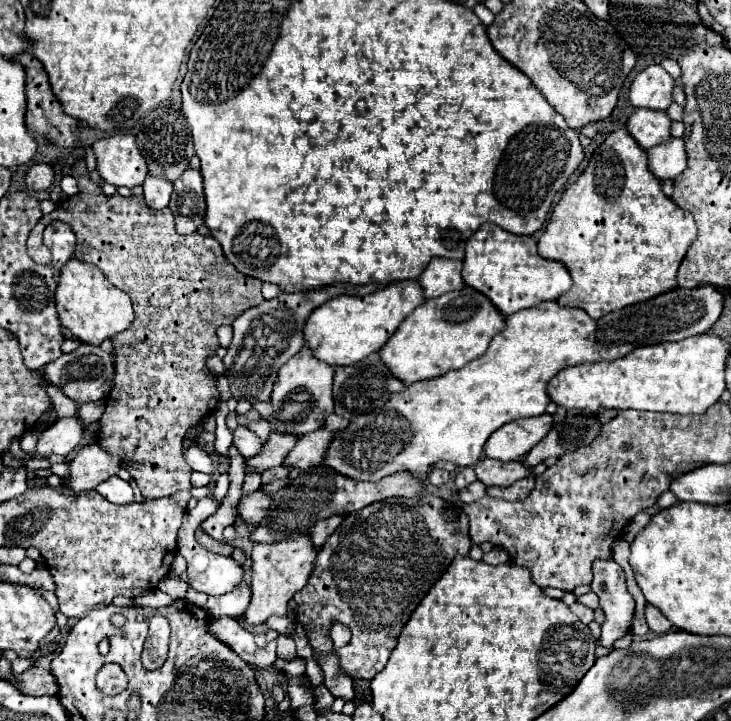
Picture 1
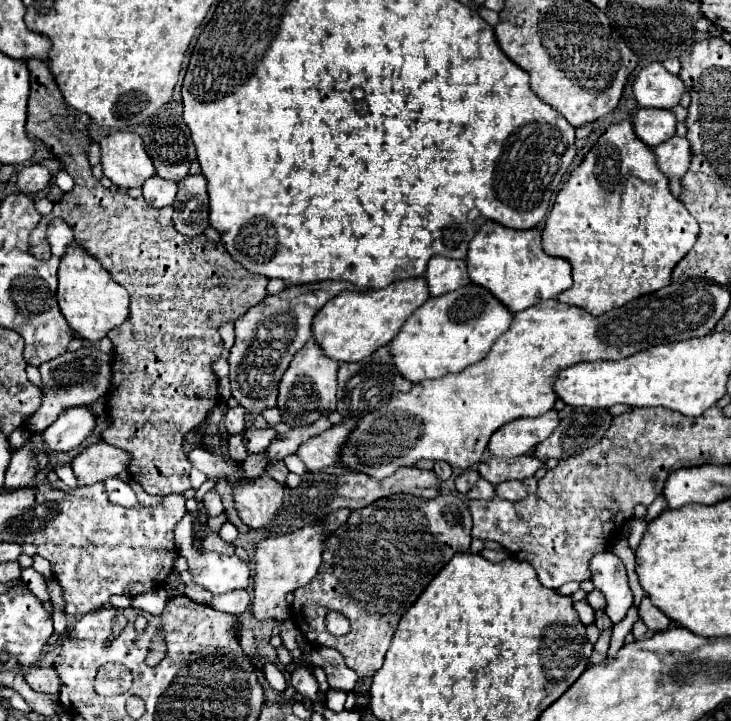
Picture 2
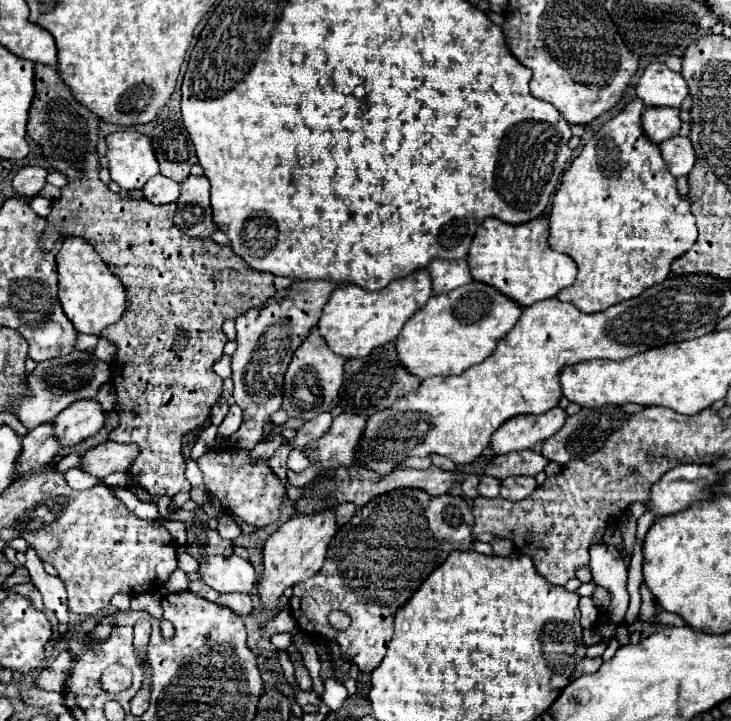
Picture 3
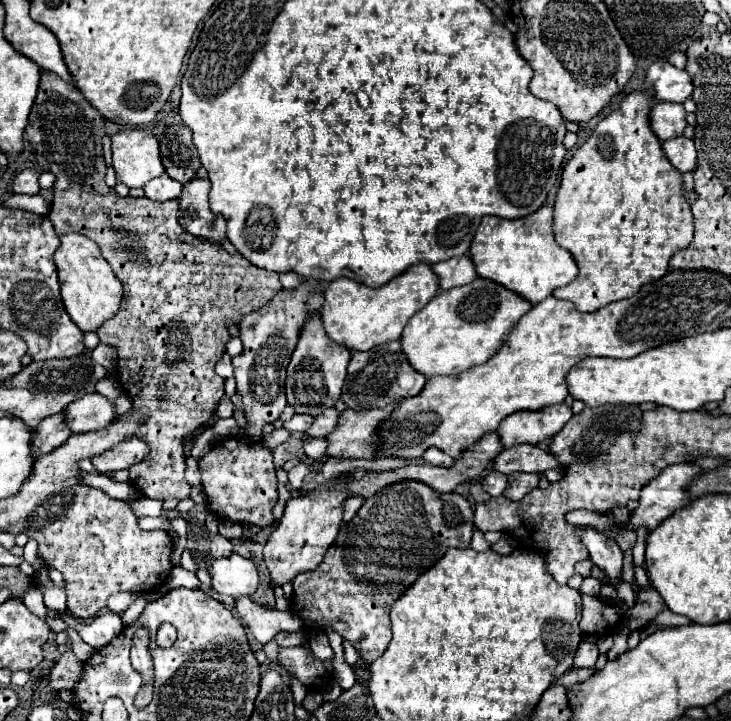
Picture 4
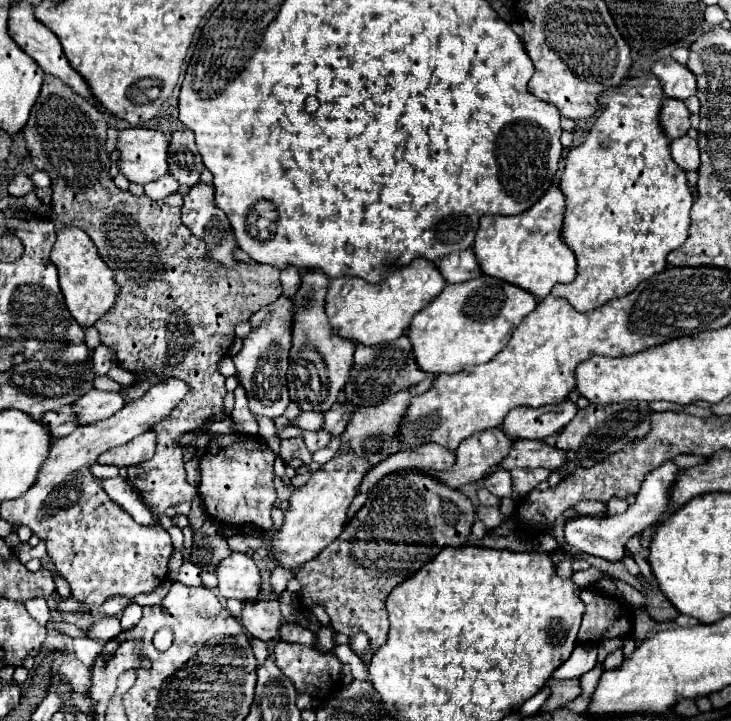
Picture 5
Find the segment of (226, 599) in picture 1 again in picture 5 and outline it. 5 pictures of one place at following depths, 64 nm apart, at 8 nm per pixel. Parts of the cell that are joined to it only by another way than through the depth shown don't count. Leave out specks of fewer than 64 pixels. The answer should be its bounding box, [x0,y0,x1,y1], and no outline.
[240,600,299,642]

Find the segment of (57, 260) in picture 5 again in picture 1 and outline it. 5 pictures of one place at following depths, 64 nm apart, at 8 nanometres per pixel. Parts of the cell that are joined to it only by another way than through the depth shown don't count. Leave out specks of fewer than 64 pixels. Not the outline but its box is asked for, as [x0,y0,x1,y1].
[56,256,134,346]

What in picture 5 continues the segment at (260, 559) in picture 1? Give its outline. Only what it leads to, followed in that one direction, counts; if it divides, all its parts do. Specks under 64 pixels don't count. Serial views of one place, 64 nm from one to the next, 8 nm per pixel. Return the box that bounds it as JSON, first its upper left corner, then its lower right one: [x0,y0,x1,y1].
[272,450,372,568]

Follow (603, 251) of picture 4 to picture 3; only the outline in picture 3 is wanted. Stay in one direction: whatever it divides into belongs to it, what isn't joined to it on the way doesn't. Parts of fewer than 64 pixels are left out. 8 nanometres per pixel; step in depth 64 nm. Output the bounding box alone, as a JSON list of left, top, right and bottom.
[550,98,696,312]

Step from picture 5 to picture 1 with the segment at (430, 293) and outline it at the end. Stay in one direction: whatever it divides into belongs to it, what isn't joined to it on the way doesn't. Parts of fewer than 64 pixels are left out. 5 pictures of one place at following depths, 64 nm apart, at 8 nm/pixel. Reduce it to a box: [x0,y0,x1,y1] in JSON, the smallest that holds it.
[304,280,424,366]

